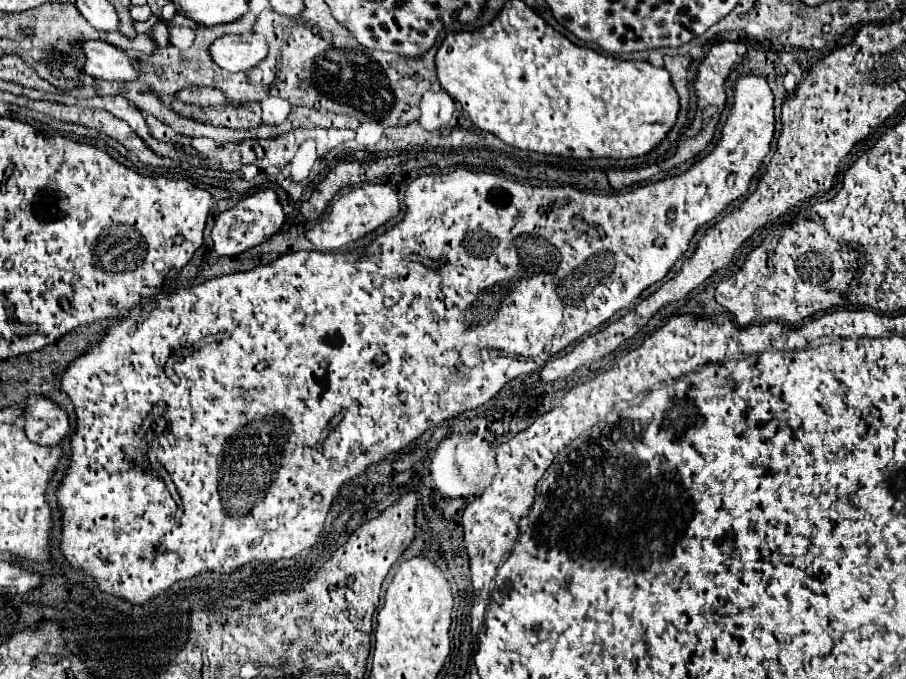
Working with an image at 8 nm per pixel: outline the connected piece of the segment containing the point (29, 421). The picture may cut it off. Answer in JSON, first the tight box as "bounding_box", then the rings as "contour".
{"bounding_box":[26,398,70,446],"contour":[[[32,398],[26,406],[26,436],[40,446],[56,446],[70,432],[68,414],[48,398]]]}

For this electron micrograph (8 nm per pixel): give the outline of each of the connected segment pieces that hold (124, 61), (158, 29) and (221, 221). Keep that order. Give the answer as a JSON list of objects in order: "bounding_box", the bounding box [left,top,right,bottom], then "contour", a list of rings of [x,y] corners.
[{"bounding_box":[82,40,140,82],"contour":[[[106,40],[82,42],[82,48],[86,50],[86,66],[84,66],[86,74],[114,82],[138,80],[140,76],[138,68],[124,50],[108,44]]]},{"bounding_box":[152,24,170,48],"contour":[[[154,24],[154,30],[152,30],[152,38],[158,42],[158,46],[166,48],[170,46],[170,32],[168,32],[168,26],[166,24]]]},{"bounding_box":[212,190,284,256],"contour":[[[262,190],[256,192],[244,200],[240,200],[234,208],[222,212],[216,220],[216,226],[212,230],[214,250],[220,256],[236,256],[240,252],[246,252],[248,248],[254,248],[268,240],[284,222],[284,210],[274,194],[274,190]]]}]

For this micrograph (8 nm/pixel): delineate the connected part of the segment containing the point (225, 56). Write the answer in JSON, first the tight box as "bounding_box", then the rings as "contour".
{"bounding_box":[210,34,268,72],"contour":[[[262,34],[222,36],[210,46],[214,62],[228,72],[244,72],[260,64],[268,56],[268,42]]]}

